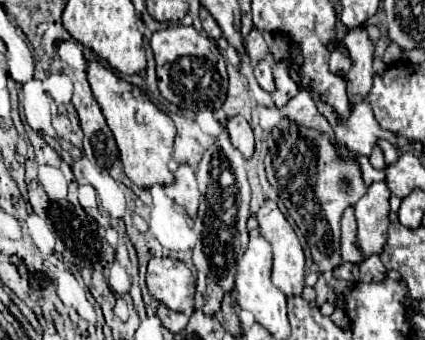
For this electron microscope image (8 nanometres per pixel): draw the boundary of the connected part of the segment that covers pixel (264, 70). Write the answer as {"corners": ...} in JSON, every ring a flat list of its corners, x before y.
{"corners":[[261,59,257,65,255,65,255,79,257,83,261,85,263,91,273,91,275,87,275,81,273,81,273,73,271,73,271,63,267,59]]}

